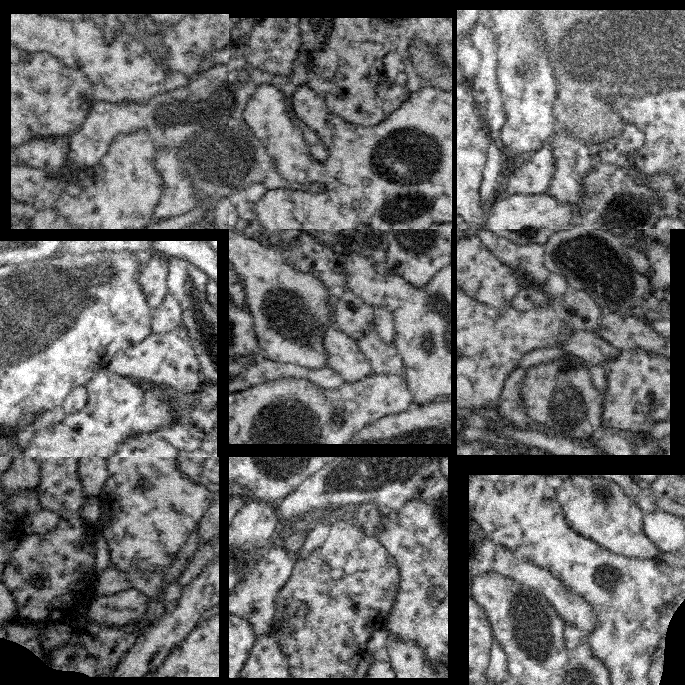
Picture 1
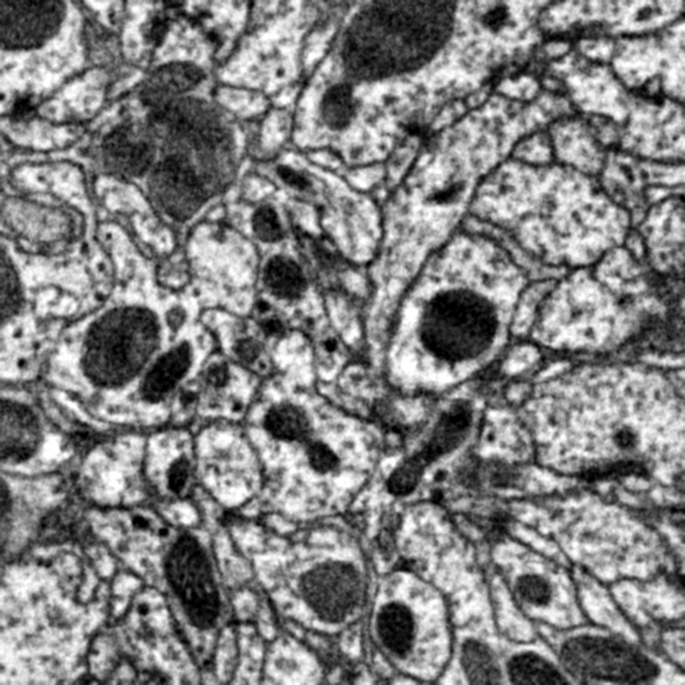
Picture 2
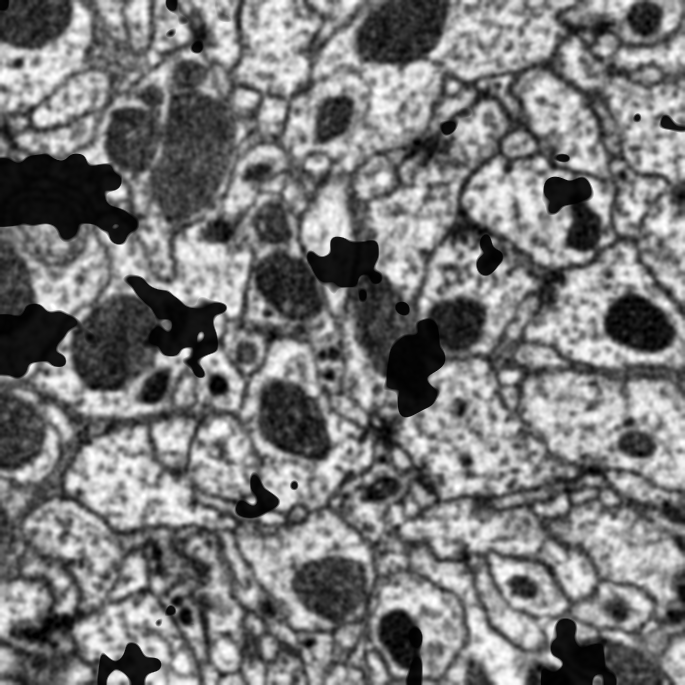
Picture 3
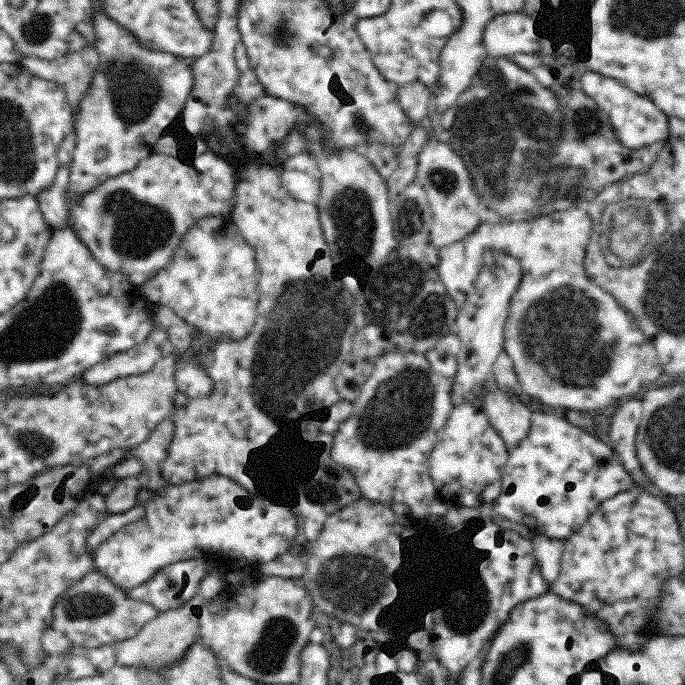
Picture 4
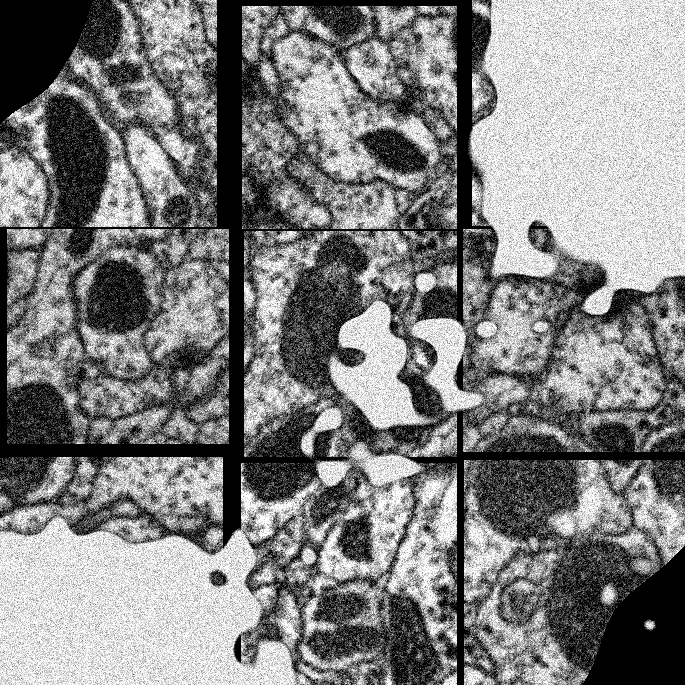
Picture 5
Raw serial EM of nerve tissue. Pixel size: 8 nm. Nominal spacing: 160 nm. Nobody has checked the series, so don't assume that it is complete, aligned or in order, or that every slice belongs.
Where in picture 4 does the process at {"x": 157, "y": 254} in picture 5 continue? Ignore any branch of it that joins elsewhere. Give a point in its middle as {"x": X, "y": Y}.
{"x": 143, "y": 359}

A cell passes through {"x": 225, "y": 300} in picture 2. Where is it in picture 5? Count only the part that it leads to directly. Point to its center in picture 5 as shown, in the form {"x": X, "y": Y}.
{"x": 535, "y": 489}

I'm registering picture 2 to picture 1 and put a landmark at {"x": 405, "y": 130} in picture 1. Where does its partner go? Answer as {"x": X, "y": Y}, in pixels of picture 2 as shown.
{"x": 102, "y": 338}

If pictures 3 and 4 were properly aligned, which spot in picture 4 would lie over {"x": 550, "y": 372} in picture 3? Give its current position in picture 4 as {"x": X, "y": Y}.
{"x": 134, "y": 372}

